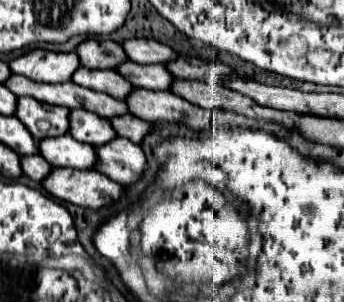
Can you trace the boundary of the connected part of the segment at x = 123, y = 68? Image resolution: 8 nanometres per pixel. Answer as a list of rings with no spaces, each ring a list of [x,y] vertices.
[[[124,61],[116,67],[124,79],[128,79],[134,87],[146,87],[154,91],[168,91],[172,83],[172,75],[162,65],[140,65],[134,61]]]

